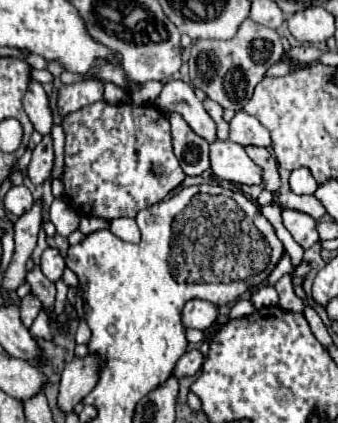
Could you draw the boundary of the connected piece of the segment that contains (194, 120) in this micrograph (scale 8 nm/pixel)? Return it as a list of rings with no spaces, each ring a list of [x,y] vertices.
[[[178,79],[164,83],[162,93],[156,99],[156,105],[170,113],[180,113],[184,121],[190,125],[190,129],[196,135],[204,137],[208,143],[216,139],[216,125],[212,117],[206,113],[204,105],[196,99],[194,89],[188,83]]]

